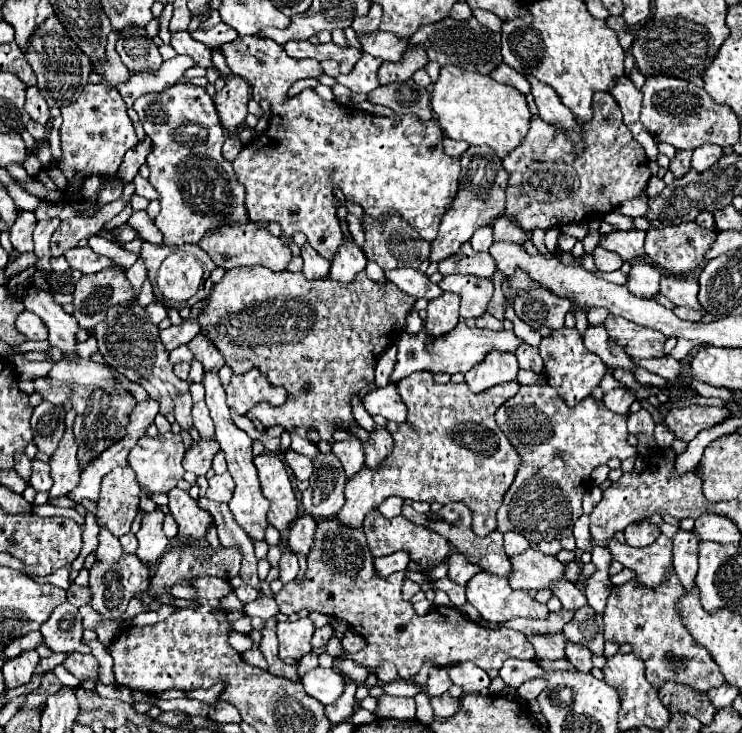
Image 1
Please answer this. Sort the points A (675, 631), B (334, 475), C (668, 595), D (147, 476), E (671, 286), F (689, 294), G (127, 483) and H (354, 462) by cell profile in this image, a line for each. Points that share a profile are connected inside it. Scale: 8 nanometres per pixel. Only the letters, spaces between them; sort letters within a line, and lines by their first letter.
A C
B
D
E F
G
H

